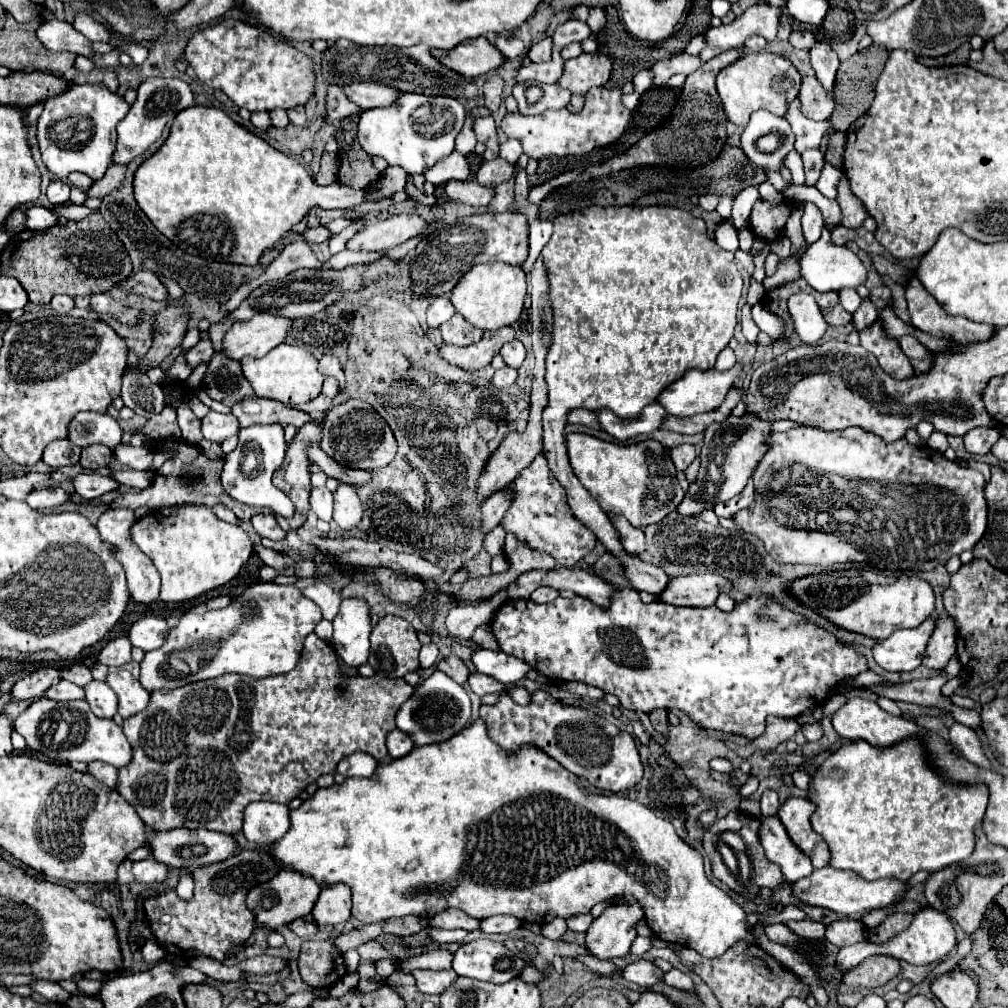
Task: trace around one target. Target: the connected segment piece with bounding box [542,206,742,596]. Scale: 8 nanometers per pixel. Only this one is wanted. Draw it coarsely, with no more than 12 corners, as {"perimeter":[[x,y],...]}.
{"perimeter":[[672,206],[554,218],[544,452],[658,596],[566,462],[566,414],[634,418],[714,368],[742,276]]}

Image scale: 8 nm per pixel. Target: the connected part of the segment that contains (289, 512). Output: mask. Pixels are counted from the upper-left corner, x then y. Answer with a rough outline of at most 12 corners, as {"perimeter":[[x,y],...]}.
{"perimeter":[[280,424],[240,428],[224,490],[242,504],[294,516],[272,486],[286,452]]}

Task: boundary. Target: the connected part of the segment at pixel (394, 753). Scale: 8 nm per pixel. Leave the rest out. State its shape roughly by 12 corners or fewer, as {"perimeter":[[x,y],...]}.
{"perimeter":[[400,730],[388,734],[390,758],[402,758],[414,748],[408,734]]}

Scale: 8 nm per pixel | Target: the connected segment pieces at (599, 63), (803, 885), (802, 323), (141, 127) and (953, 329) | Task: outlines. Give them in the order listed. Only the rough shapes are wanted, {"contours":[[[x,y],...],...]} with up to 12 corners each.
{"contours":[[[602,52],[564,62],[558,80],[572,92],[570,112],[610,78],[612,62]],[[832,866],[790,884],[804,904],[844,916],[886,908],[904,882]],[[814,296],[788,298],[794,332],[806,344],[828,328]],[[148,78],[116,128],[112,164],[160,138],[194,94],[180,78]],[[918,278],[906,288],[912,324],[962,344],[986,342],[992,326],[950,316]]]}

